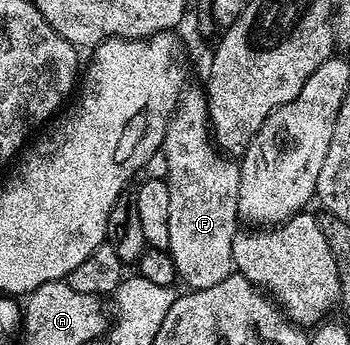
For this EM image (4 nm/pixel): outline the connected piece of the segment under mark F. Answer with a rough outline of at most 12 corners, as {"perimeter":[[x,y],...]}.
{"perimeter":[[187,88],[164,135],[180,281],[235,272],[239,162]]}

